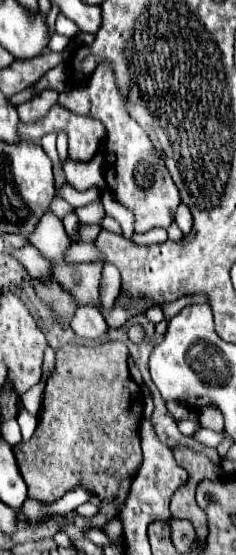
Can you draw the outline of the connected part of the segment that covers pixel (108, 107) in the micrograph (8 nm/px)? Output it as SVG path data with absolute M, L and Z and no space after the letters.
M102 63L94 71L90 83L74 87L74 91L70 89L70 91L60 93L58 103L62 107L68 107L70 111L74 111L78 115L86 115L86 105L88 105L90 115L104 121L104 125L108 129L104 177L106 177L108 187L114 191L114 197L122 205L126 205L128 209L134 211L136 233L144 233L152 227L164 227L166 229L174 219L176 207L180 205L178 189L176 189L174 181L170 179L170 173L168 173L160 153L154 149L146 131L126 113L126 107L124 107L124 101L118 93L110 65Z

